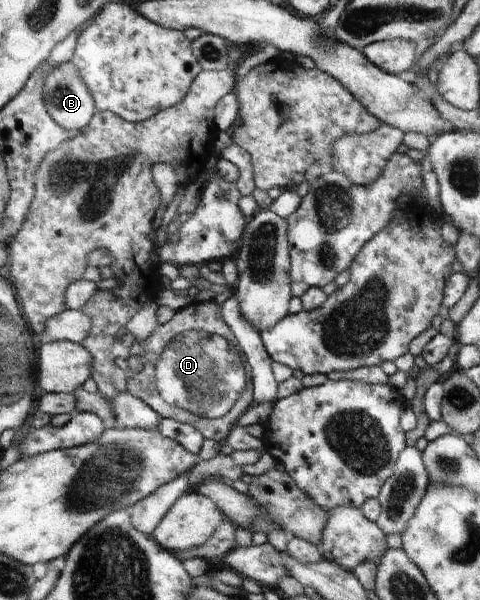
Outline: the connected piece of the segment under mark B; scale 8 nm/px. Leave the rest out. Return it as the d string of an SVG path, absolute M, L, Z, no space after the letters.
M72 60L61 65L53 65L53 71L49 71L49 74L46 83L46 103L51 116L67 130L81 132L89 127L99 109L94 94L83 79L82 70Z

